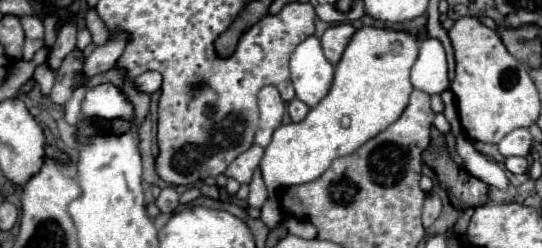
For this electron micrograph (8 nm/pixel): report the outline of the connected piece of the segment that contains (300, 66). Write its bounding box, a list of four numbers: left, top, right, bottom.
[291,36,333,106]

